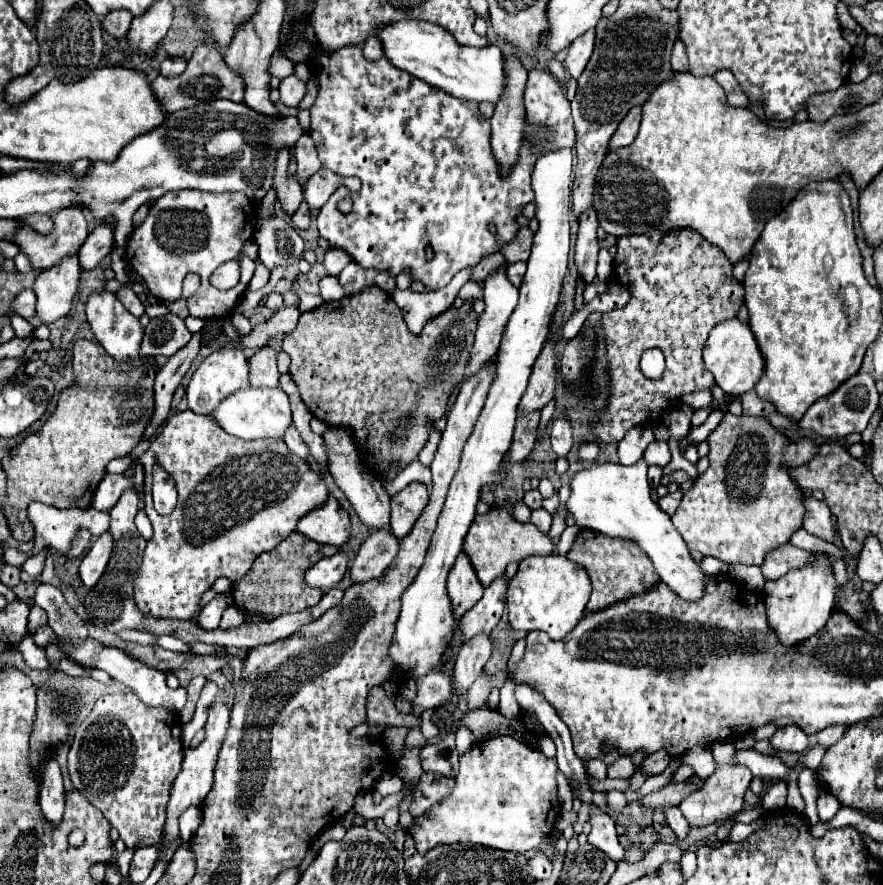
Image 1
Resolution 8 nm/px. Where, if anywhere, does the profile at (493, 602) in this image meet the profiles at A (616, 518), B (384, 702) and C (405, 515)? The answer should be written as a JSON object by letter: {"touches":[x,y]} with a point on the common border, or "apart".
{"A":"apart","B":"apart","C":"apart"}

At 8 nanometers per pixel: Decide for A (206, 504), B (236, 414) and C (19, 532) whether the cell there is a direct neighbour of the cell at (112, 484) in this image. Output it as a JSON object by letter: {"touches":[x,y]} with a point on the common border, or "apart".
{"A":{"touches":[143,472]},"B":"apart","C":{"touches":[96,489]}}

